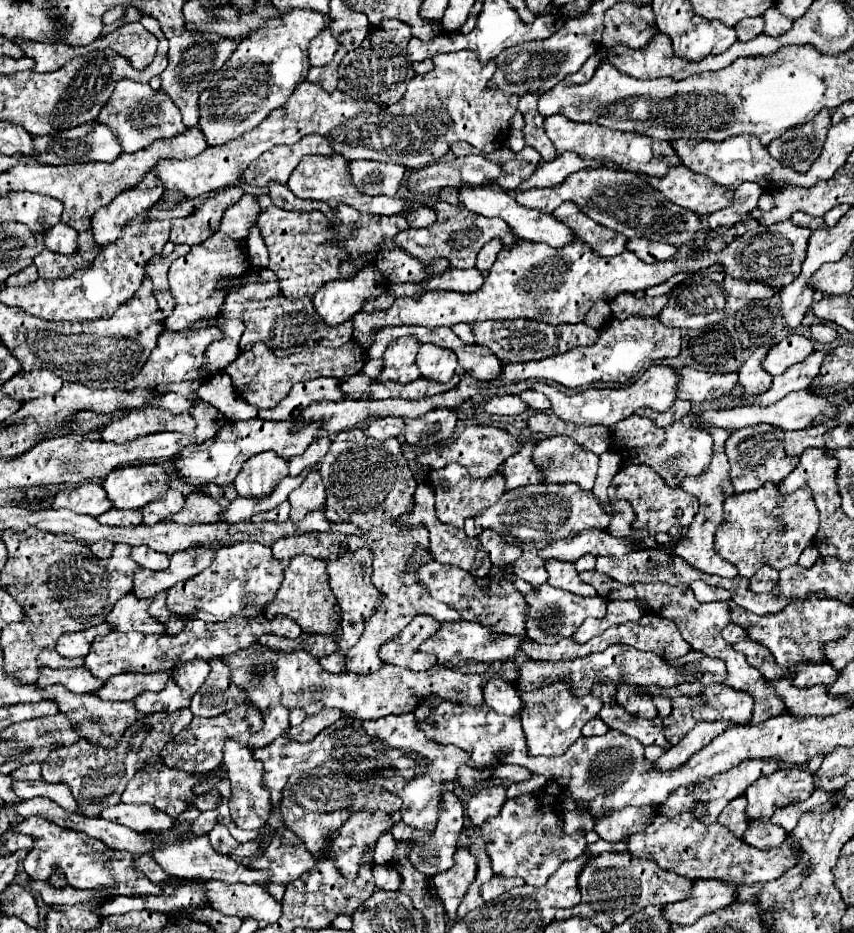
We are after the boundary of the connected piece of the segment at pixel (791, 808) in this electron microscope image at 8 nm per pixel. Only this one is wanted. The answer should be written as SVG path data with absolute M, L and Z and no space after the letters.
M817 792L817 794L813 794L811 798L807 798L803 802L796 802L777 809L771 817L771 821L781 826L787 833L791 833L803 813L815 808L815 806L819 806L819 804L823 804L823 802L827 802L829 798L831 798L829 792L827 794L823 792L823 796L819 796L819 792Z

